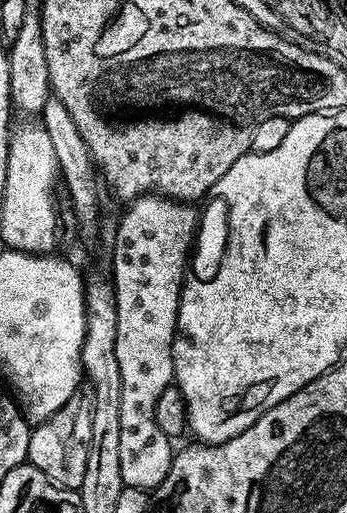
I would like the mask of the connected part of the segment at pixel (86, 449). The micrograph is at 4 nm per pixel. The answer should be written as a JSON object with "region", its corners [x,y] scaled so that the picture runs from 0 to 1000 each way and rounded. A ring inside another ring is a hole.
{"region":[[[233,745],[147,815],[89,836],[78,903],[121,916],[121,924],[159,943],[228,955],[248,926],[248,885],[259,885],[259,815],[268,807],[271,760],[251,745]]]}

